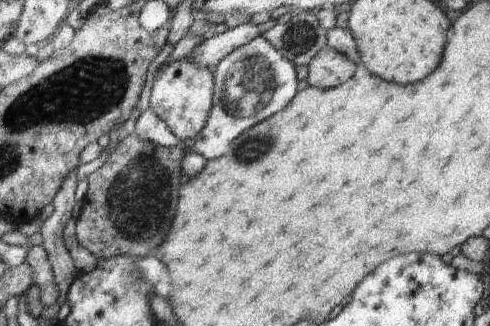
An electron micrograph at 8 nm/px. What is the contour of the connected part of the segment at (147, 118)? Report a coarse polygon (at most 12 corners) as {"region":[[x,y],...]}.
{"region":[[149,109],[140,114],[135,134],[162,147],[183,145]]}

